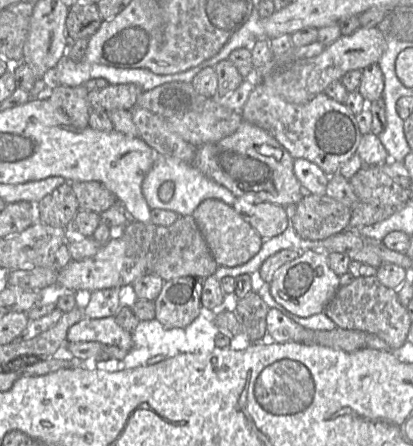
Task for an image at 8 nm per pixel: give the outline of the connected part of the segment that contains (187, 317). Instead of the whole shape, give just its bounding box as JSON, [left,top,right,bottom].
[155,276,202,328]

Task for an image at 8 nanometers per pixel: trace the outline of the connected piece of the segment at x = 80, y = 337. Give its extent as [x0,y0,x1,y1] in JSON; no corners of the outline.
[67,317,132,351]

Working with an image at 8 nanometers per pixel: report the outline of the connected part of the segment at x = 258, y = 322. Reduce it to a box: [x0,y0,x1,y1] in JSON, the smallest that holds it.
[233,291,269,341]

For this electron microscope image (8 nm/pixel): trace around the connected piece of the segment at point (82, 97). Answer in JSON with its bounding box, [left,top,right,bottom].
[47,86,90,128]

